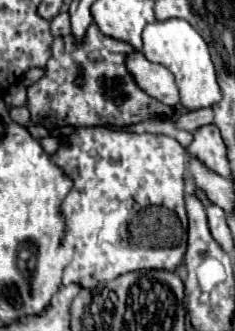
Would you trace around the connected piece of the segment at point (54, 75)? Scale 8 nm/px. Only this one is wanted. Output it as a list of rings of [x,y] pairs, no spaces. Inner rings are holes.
[[[93,23],[87,29],[87,39],[81,47],[73,45],[71,37],[57,37],[51,45],[51,59],[45,67],[45,77],[27,89],[33,123],[41,125],[129,125],[151,119],[155,113],[171,115],[173,107],[151,99],[143,93],[129,71],[125,69],[125,57],[135,49],[123,41],[107,37]],[[79,67],[83,67],[83,85],[73,85]]]

